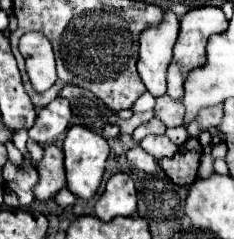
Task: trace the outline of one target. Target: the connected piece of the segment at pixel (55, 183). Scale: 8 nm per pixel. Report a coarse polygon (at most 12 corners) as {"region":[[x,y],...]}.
{"region":[[56,144],[36,164],[38,200],[50,200],[66,186],[64,152]]}

